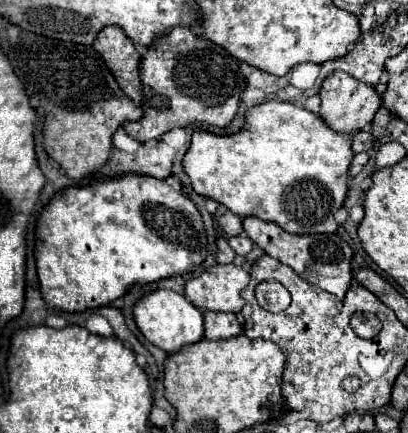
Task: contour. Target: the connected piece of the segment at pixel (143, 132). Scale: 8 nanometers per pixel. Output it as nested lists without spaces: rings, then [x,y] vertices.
[[[175,27],[175,31],[171,31],[171,35],[163,35],[163,39],[155,43],[155,47],[147,47],[147,51],[141,57],[139,75],[143,87],[143,117],[139,121],[123,123],[125,133],[137,139],[139,143],[147,143],[153,139],[159,141],[161,135],[173,127],[187,127],[195,123],[213,127],[229,125],[237,113],[239,93],[245,89],[245,77],[239,73],[239,63],[219,45],[197,37],[189,27]]]

